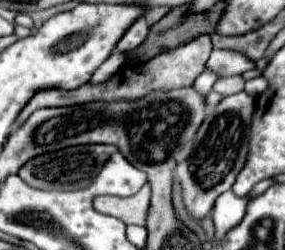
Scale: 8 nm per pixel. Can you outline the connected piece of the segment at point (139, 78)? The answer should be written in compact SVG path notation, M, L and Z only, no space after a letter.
M200 35L196 39L192 39L188 45L182 45L174 51L166 51L156 55L154 59L140 63L140 65L122 65L120 71L116 75L112 75L106 83L100 85L82 85L78 89L72 91L64 91L64 89L46 89L40 91L32 97L32 101L28 101L28 105L20 111L18 119L16 119L16 127L22 125L34 111L42 109L42 107L68 107L68 105L84 105L84 103L92 103L92 101L136 101L144 95L148 95L150 91L156 89L182 89L182 87L192 87L194 79L204 71L204 63L208 61L212 53L212 41L210 35Z

